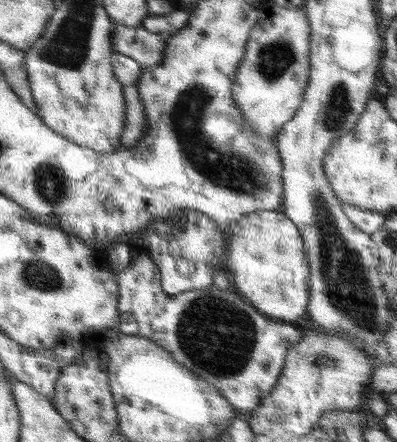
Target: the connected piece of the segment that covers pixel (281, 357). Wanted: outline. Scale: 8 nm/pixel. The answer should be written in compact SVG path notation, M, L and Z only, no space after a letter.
M149 254L136 257L124 269L116 273L119 286L118 329L122 336L138 335L154 341L170 352L172 358L198 375L202 380L220 389L222 396L234 407L248 412L258 406L260 400L270 396L278 378L285 370L286 351L292 343L298 343L302 332L290 324L272 322L272 318L258 312L234 290L219 289L212 285L205 289L192 289L186 294L168 295L161 287L161 272Z

